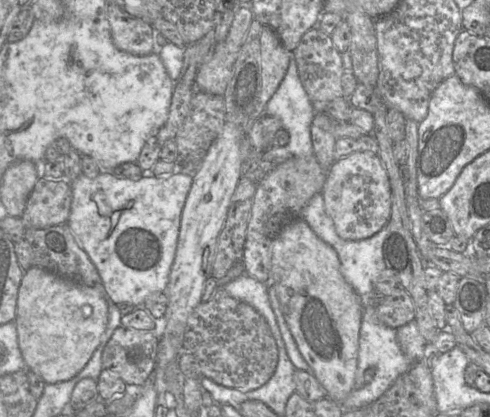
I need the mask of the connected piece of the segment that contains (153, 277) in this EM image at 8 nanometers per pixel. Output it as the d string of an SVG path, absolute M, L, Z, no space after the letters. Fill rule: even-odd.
M179 170L164 177L143 172L140 178L121 178L111 171L101 171L94 177L81 174L70 182L73 198L66 224L95 265L102 291L110 303L141 307L147 297L165 291L176 254L182 211L192 182L193 174Z

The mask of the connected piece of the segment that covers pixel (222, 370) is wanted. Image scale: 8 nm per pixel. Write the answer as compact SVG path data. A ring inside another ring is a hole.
M217 287L212 298L207 302L201 301L188 317L183 352L189 352L197 358L202 377L242 392L258 389L268 382L278 362L277 343L263 316L252 306L230 296L224 287Z

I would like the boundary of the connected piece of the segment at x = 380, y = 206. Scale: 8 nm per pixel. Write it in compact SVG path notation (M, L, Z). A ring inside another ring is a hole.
M354 152L334 161L327 172L322 195L325 210L339 237L359 241L383 229L391 214L391 188L388 174L378 154Z

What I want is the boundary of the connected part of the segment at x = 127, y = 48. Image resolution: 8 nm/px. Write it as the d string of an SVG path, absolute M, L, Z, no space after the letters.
M110 2L107 3L107 19L117 49L137 56L154 52L154 30L150 24Z

